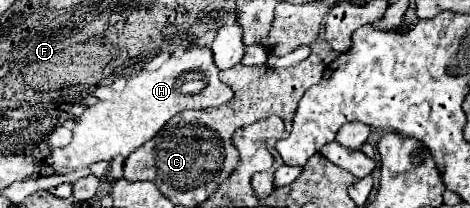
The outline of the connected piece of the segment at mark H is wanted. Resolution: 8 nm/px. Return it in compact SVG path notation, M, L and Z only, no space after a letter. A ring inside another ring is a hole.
M192 46L182 54L182 58L168 58L156 70L144 68L134 76L128 76L126 86L122 82L120 94L110 94L106 96L106 100L96 102L96 110L82 112L72 130L72 142L64 148L52 150L52 168L56 172L72 172L92 166L98 160L108 162L118 156L128 158L128 154L154 138L158 130L182 110L204 110L210 106L222 106L230 98L232 90L224 82L220 82L210 48ZM198 70L204 70L204 74L198 74Z

